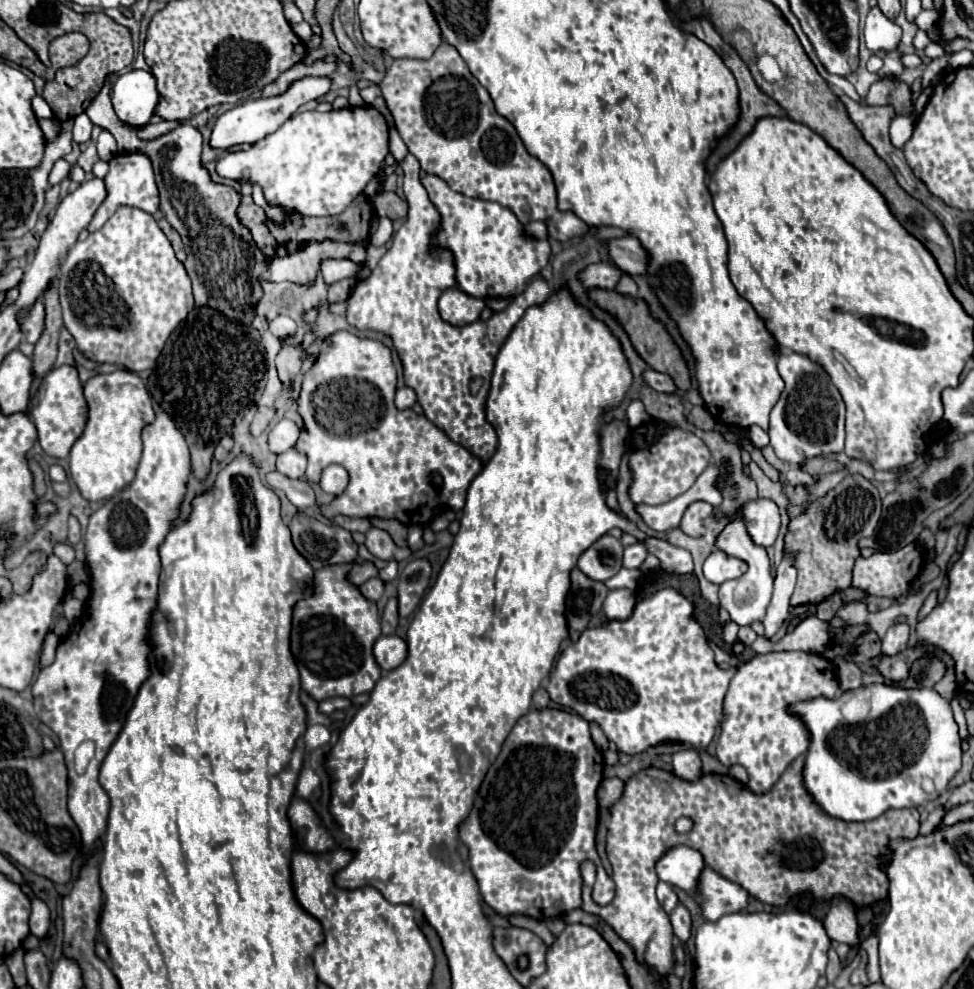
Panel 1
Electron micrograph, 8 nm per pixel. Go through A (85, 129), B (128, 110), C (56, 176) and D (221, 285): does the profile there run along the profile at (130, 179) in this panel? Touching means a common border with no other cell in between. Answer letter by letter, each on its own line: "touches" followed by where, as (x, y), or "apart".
A: apart
B: apart
C: apart
D: touches (151, 168)

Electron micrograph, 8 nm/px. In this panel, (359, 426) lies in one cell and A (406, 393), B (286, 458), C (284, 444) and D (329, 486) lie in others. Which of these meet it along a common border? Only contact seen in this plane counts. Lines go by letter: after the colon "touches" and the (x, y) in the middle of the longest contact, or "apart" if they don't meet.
A: touches (397, 406)
B: touches (305, 456)
C: touches (298, 438)
D: touches (343, 468)

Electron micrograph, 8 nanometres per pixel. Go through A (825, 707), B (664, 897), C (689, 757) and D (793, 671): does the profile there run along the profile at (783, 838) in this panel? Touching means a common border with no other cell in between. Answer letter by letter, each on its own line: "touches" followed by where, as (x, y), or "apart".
A: touches (840, 818)
B: touches (658, 900)
C: touches (685, 780)
D: touches (776, 780)

